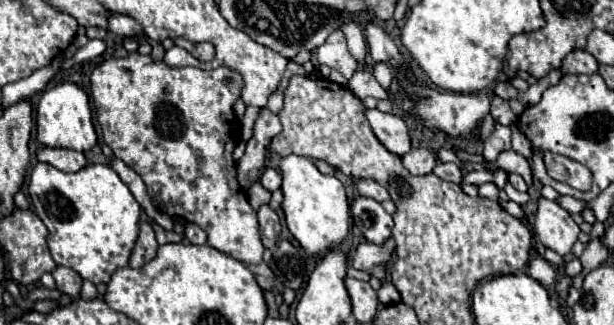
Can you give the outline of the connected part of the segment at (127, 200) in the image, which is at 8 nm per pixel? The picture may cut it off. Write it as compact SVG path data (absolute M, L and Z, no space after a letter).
M37 163L29 177L29 197L33 211L49 231L47 245L57 265L71 267L97 285L107 283L115 269L129 263L141 207L109 165L91 163L77 173L63 173L49 163Z

